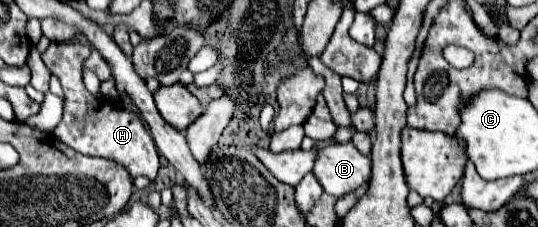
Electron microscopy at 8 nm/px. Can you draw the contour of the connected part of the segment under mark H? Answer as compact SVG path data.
M78 42L50 44L48 50L42 54L46 68L60 78L62 90L64 90L64 116L62 116L62 122L54 128L54 136L80 154L116 160L134 178L142 174L154 180L158 174L160 162L158 162L158 150L154 146L150 132L146 130L146 126L142 124L140 116L134 110L128 112L120 104L110 102L98 94L90 94L86 90L80 68L88 56L90 56L90 48Z

